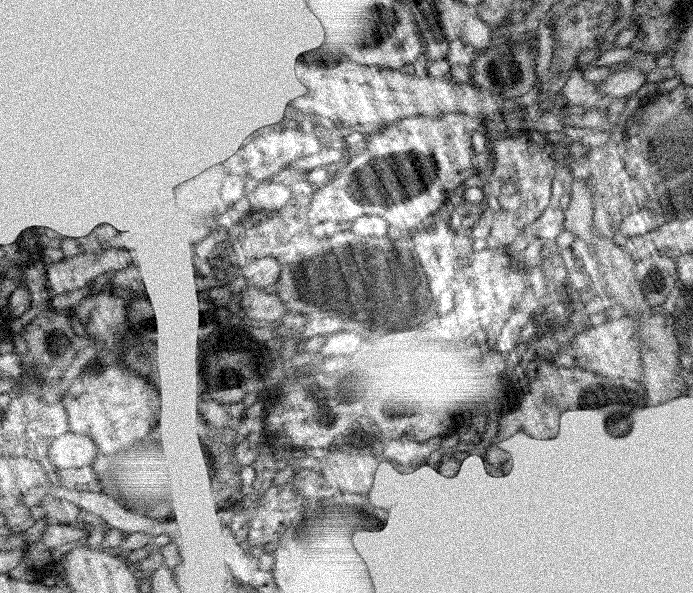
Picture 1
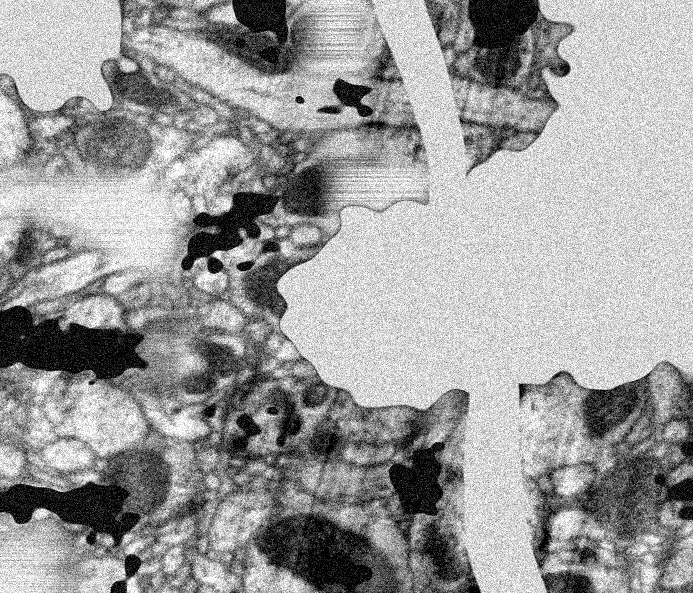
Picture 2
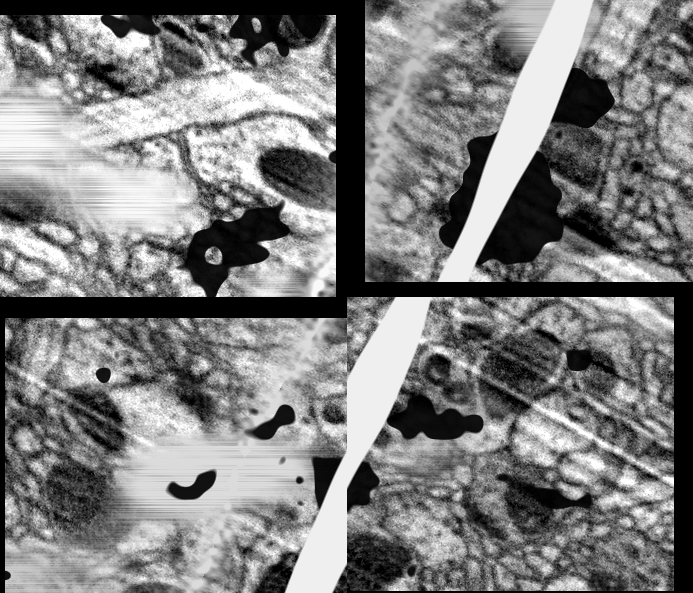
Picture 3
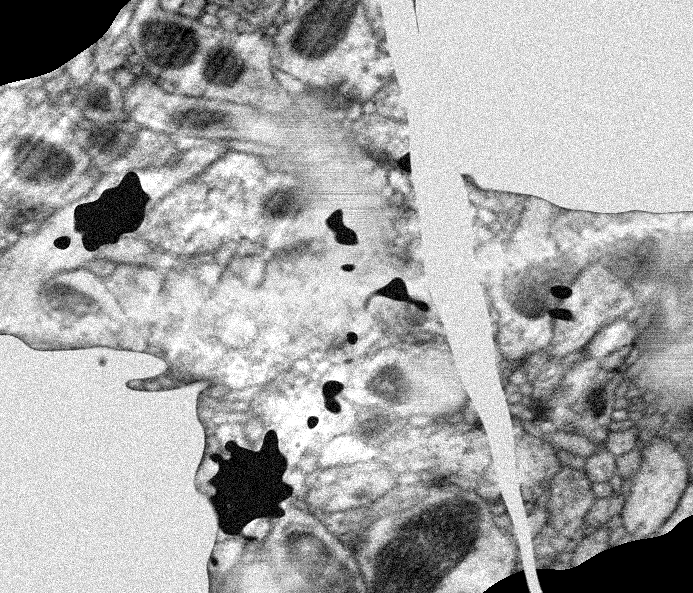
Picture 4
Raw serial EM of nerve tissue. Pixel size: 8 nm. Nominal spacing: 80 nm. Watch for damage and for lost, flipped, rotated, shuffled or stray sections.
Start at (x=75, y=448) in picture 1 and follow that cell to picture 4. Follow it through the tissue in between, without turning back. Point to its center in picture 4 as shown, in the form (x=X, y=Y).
(x=612, y=337)

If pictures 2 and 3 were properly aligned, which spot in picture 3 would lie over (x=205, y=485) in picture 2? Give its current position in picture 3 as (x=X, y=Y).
(x=466, y=499)

